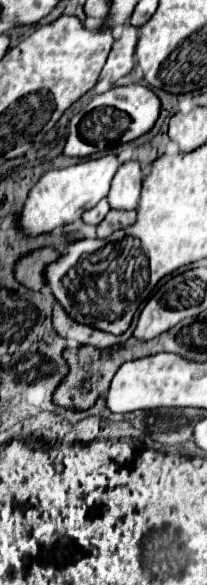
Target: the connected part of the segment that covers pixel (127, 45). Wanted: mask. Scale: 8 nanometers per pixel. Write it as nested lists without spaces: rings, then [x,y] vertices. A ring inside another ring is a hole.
[[[127,21],[123,25],[123,31],[121,31],[119,39],[113,43],[113,49],[111,49],[111,53],[107,57],[107,63],[105,63],[103,71],[101,71],[99,81],[105,79],[105,77],[111,77],[111,85],[115,85],[121,77],[131,73],[131,69],[135,67],[133,51],[135,51],[137,35],[139,35],[139,29]]]

